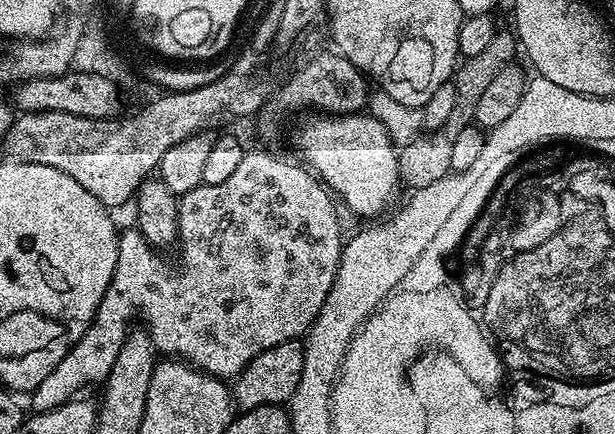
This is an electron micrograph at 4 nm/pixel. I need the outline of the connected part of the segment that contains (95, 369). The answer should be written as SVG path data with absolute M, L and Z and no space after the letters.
M255 150L252 154L251 151L244 153L241 165L237 167L237 172L233 172L233 176L229 176L229 180L224 180L223 183L216 186L198 186L189 192L178 195L178 200L179 240L177 251L179 250L179 266L170 266L163 259L166 257L160 251L154 250L137 228L127 231L124 229L119 236L117 268L113 268L113 280L109 280L109 288L105 288L105 296L101 296L101 304L93 316L91 326L83 333L81 340L77 340L75 347L67 353L65 360L61 360L61 364L57 364L57 368L53 368L53 372L49 372L49 376L45 376L45 380L41 380L38 388L30 391L29 398L31 398L32 406L30 409L32 411L52 410L61 404L72 401L76 395L83 392L86 386L91 386L94 382L106 383L109 372L113 368L113 360L117 360L117 352L121 352L121 344L125 340L127 331L132 329L134 322L131 321L135 318L135 310L139 313L140 320L144 322L140 323L145 327L147 334L151 337L151 343L155 345L156 351L160 355L190 362L199 370L204 370L206 374L224 380L231 380L238 376L247 367L249 360L253 360L253 356L282 342L294 342L306 335L317 312L321 312L321 304L325 304L325 296L329 296L329 288L333 288L333 280L337 276L339 257L345 241L345 234L339 231L339 214L335 211L336 199L331 191L302 165L294 166L293 163L286 162L285 159L278 158L275 154L266 154L263 150Z

